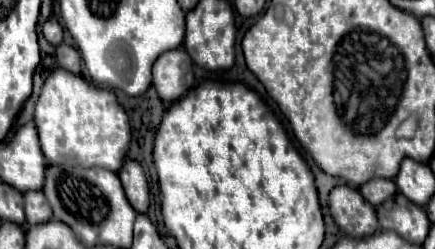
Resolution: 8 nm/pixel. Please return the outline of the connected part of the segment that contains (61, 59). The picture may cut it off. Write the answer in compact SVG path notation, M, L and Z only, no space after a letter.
M59 44L57 46L57 62L61 68L73 72L73 74L79 74L79 68L81 68L81 54L69 46L69 44Z

